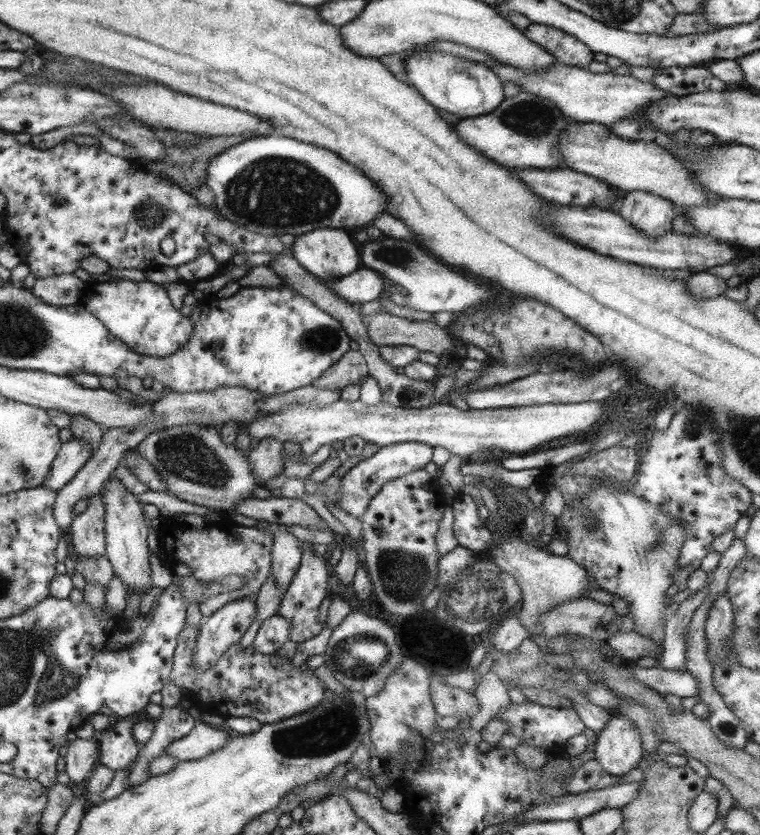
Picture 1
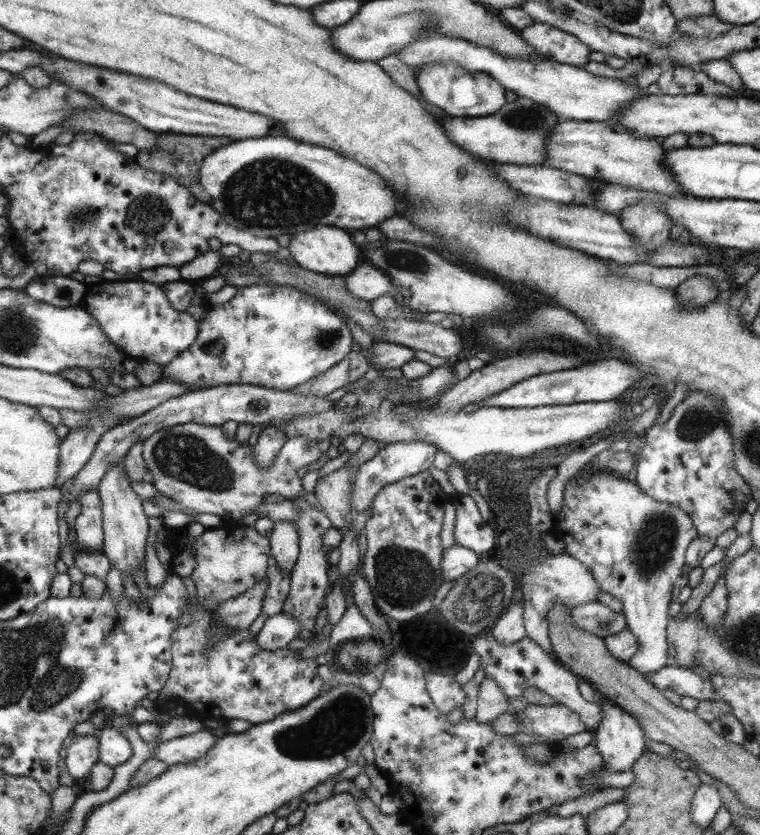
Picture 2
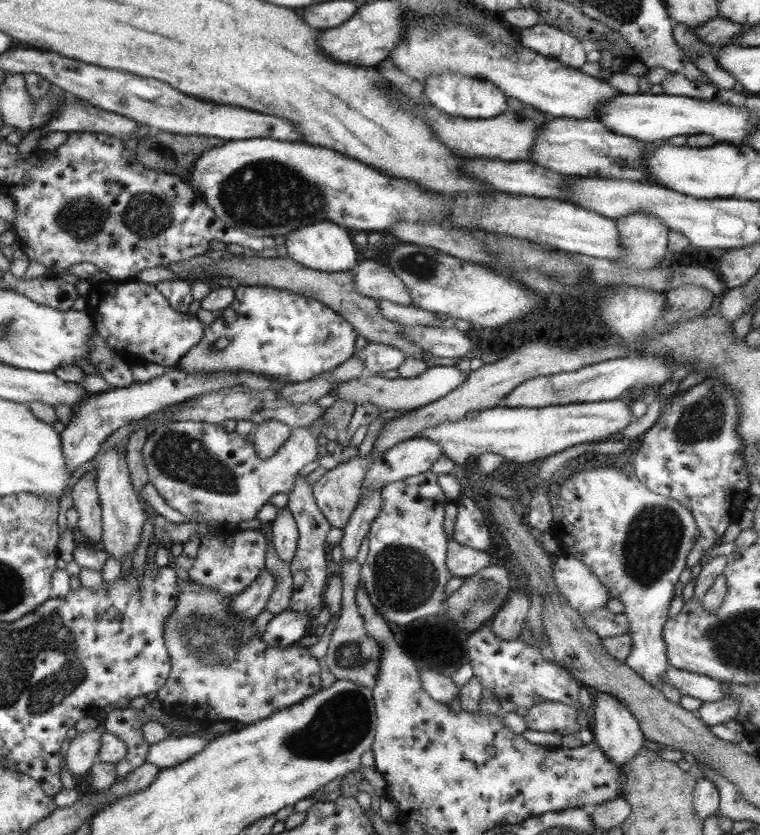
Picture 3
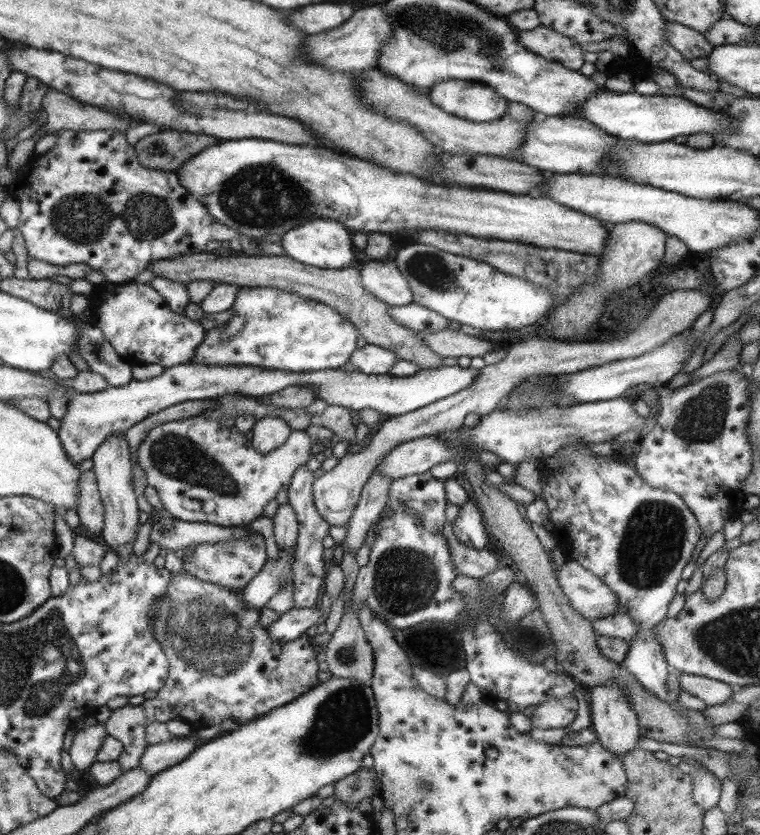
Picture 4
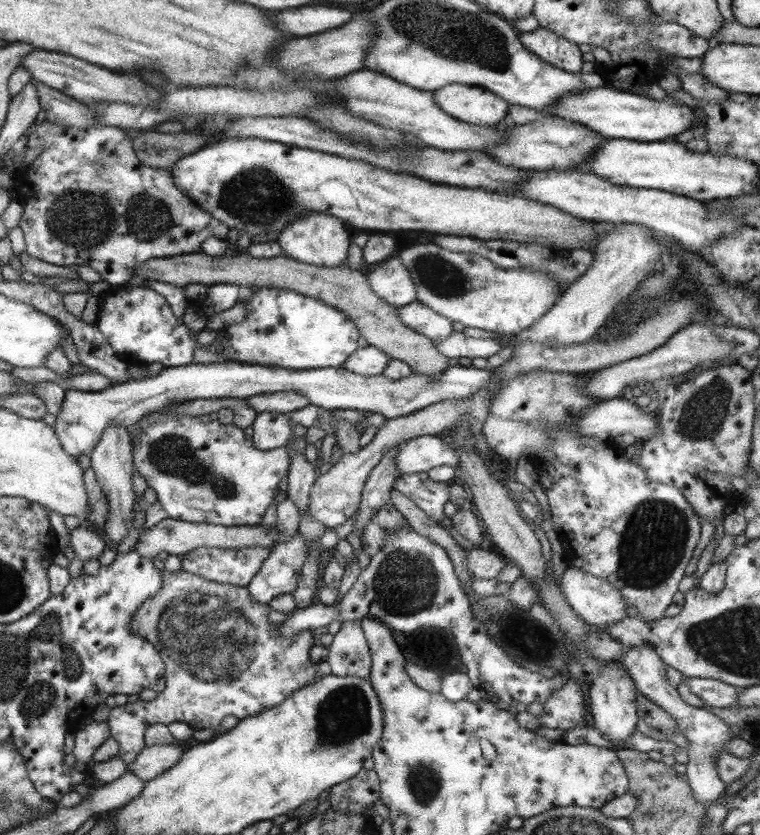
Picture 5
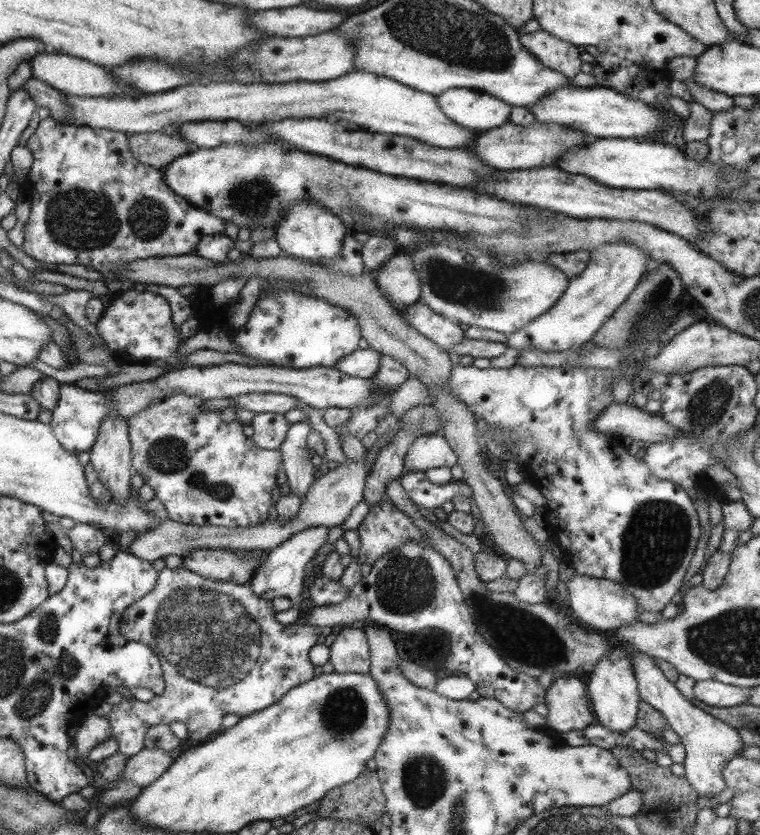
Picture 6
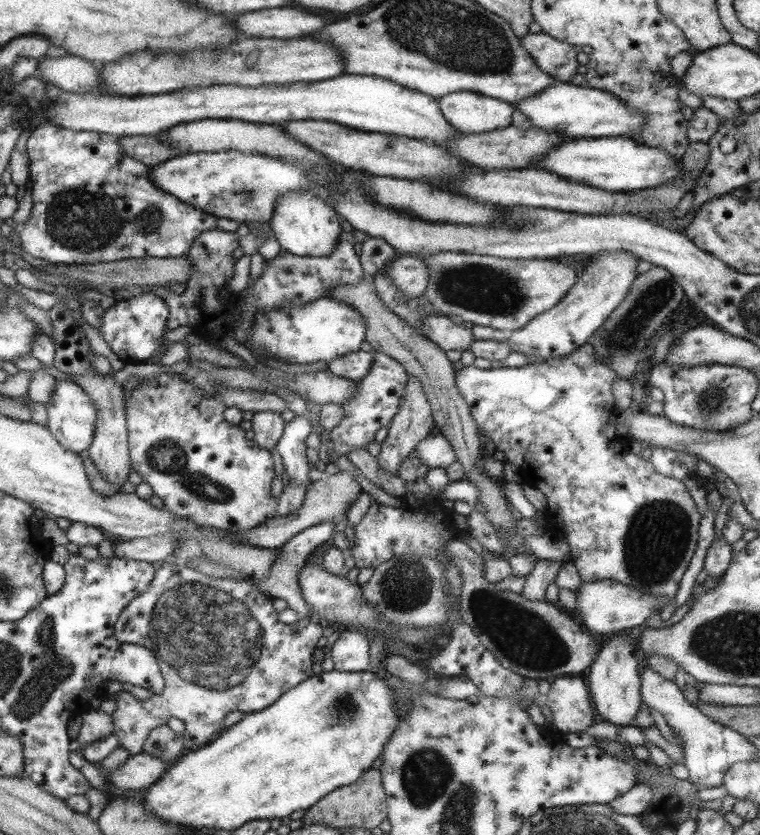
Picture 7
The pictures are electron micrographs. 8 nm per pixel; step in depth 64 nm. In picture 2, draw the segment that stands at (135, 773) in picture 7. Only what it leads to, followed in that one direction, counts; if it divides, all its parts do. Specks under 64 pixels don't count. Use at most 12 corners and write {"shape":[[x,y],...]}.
{"shape":[[203,726],[155,748],[169,766],[193,762],[215,744]]}

